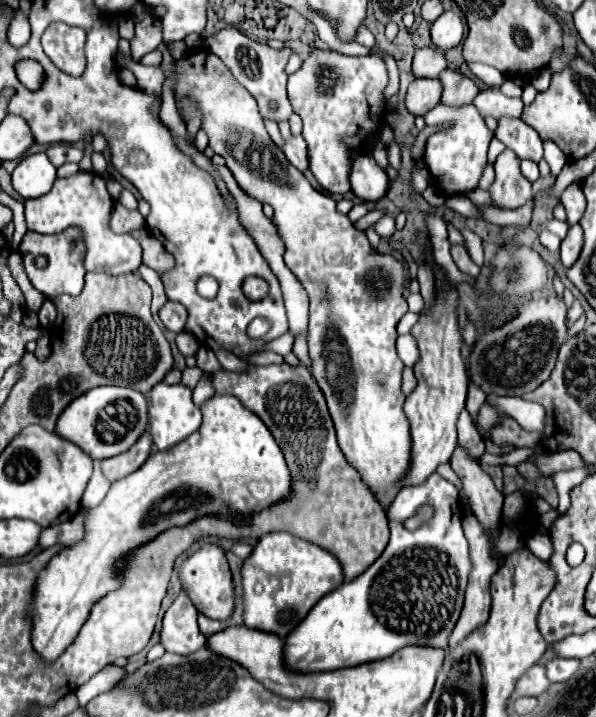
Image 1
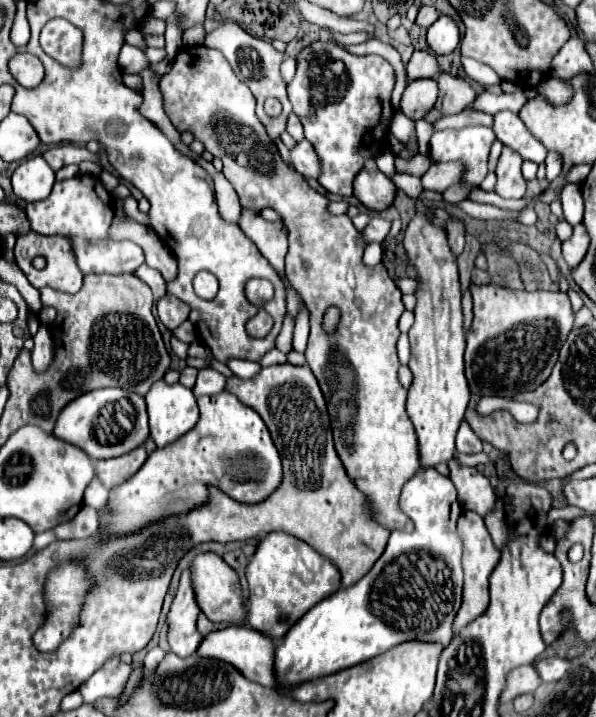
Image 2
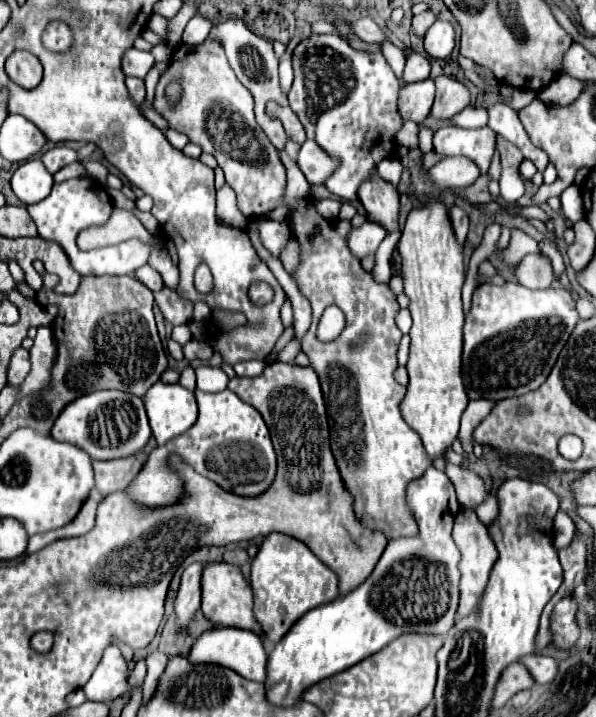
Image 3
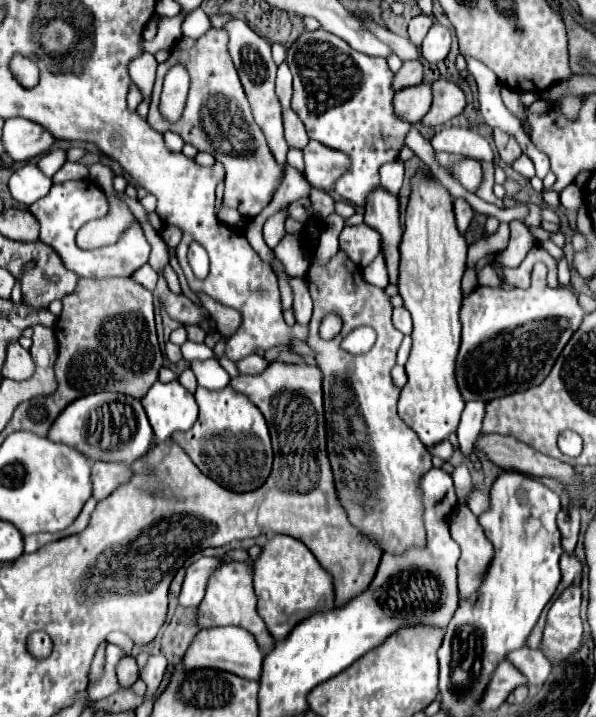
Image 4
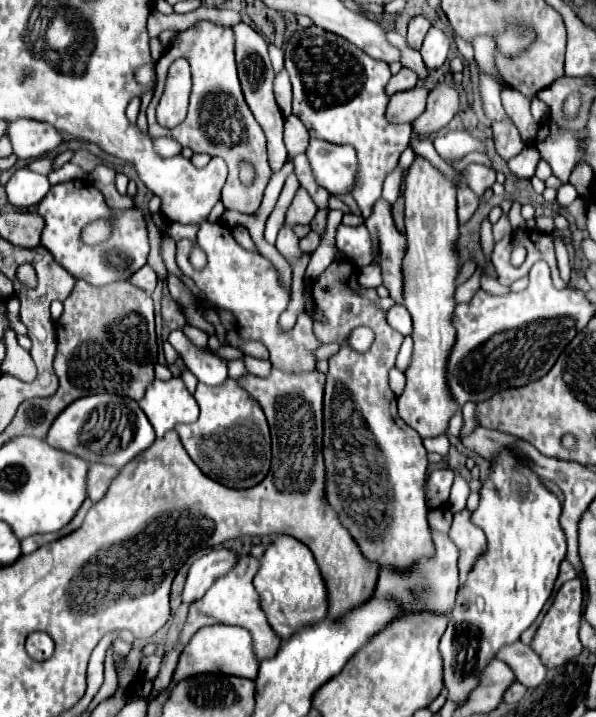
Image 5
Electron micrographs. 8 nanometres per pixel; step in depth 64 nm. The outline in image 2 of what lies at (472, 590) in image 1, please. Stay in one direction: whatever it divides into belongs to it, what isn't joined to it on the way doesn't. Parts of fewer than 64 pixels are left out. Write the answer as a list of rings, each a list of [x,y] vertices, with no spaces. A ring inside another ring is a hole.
[[[462,512],[460,520],[458,520],[458,532],[460,538],[464,542],[464,598],[462,598],[462,608],[456,614],[452,632],[460,634],[460,630],[464,626],[468,626],[472,620],[476,620],[478,616],[484,614],[484,610],[488,608],[488,576],[492,574],[492,570],[496,568],[498,560],[500,560],[500,552],[496,550],[496,546],[492,544],[492,538],[484,526],[484,520],[480,516],[476,516],[476,512]]]

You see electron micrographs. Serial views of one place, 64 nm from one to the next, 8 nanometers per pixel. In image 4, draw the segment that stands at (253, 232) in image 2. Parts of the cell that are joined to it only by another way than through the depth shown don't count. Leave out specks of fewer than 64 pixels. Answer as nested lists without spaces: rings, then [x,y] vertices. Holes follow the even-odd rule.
[[[278,212],[278,214],[274,214],[272,218],[266,220],[266,224],[264,224],[264,240],[266,240],[266,244],[270,248],[276,248],[280,244],[280,240],[286,236],[284,220],[286,220],[284,212]]]

